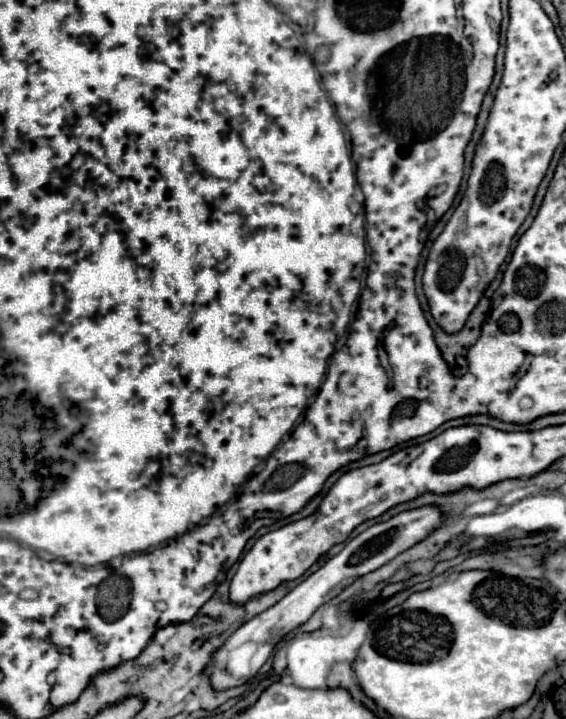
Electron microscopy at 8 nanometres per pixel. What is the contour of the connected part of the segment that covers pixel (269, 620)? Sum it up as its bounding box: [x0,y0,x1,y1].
[205,505,443,689]

